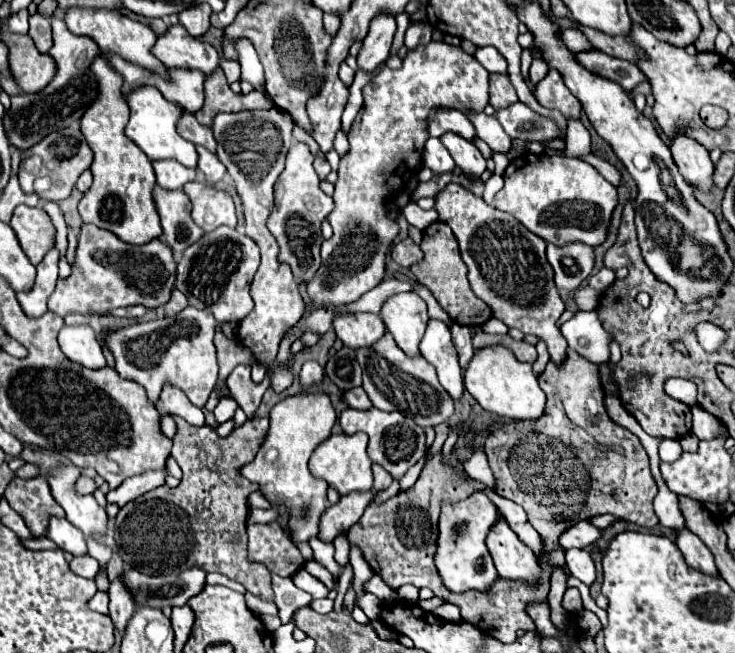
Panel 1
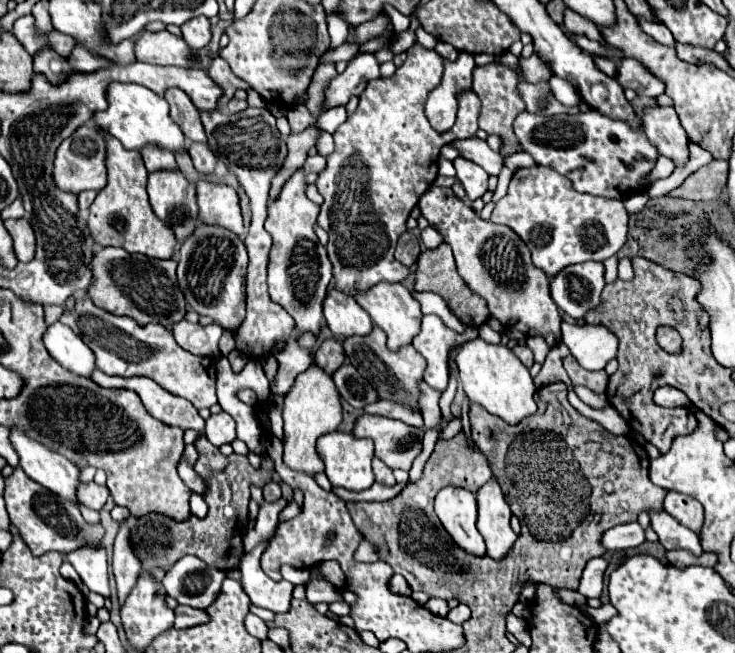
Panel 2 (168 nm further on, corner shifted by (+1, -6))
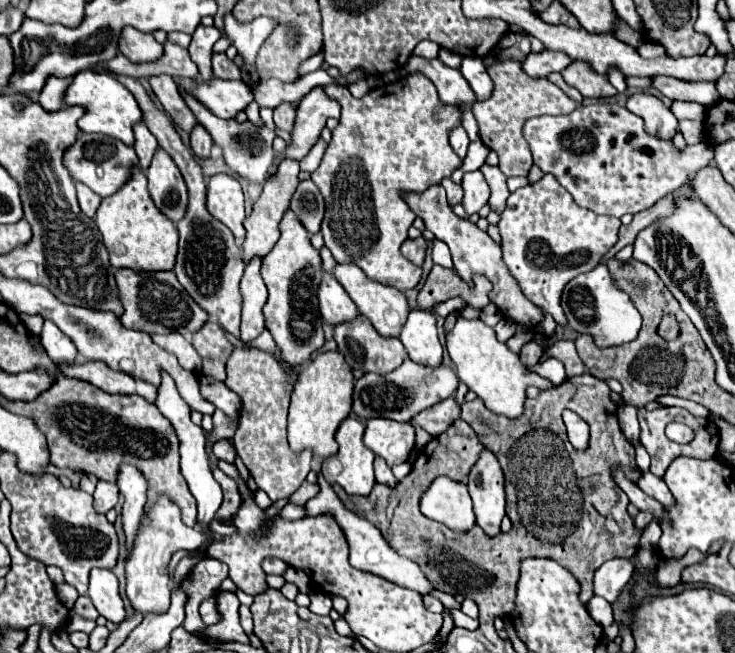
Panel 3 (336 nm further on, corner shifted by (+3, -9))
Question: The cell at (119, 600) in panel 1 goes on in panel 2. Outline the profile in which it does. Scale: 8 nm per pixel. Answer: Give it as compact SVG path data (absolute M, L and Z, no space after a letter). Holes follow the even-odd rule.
M122 523L116 543L114 543L114 557L112 557L114 559L112 569L114 569L114 577L118 585L120 605L126 601L126 595L130 595L130 591L134 589L134 583L140 579L140 569L142 569L138 557L132 553L128 533L130 529L126 527L126 523Z

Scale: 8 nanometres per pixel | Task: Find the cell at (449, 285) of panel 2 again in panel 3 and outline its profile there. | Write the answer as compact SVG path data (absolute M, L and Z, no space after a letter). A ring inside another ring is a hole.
M434 266L432 272L428 274L428 280L422 292L418 294L418 306L431 310L435 305L435 296L438 302L460 296L468 302L468 306L474 306L474 308L484 308L490 302L488 294L476 292L454 270L448 270L442 266Z

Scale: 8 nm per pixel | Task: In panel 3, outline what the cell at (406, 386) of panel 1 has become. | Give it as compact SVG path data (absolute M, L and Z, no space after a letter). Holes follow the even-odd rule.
M358 314L352 322L342 322L340 326L334 326L334 340L338 344L338 350L344 354L346 362L352 368L362 368L364 372L376 372L376 374L392 372L408 356L404 346L402 346L402 342L398 338L384 338L384 336L380 336L374 330L374 326L362 314Z

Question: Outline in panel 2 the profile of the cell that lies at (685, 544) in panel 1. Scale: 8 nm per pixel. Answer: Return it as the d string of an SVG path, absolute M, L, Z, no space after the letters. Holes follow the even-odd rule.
M650 511L650 525L658 533L660 543L664 545L664 549L668 549L668 551L686 549L686 551L690 551L694 555L702 555L698 535L694 531L686 529L684 525L680 525L666 511Z

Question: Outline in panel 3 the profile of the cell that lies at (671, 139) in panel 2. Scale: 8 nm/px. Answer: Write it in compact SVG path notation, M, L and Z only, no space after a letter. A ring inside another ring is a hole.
M634 92L628 98L626 108L644 120L644 126L650 134L656 134L660 138L672 138L678 130L676 116L670 112L670 108L662 104L660 98L650 92Z

